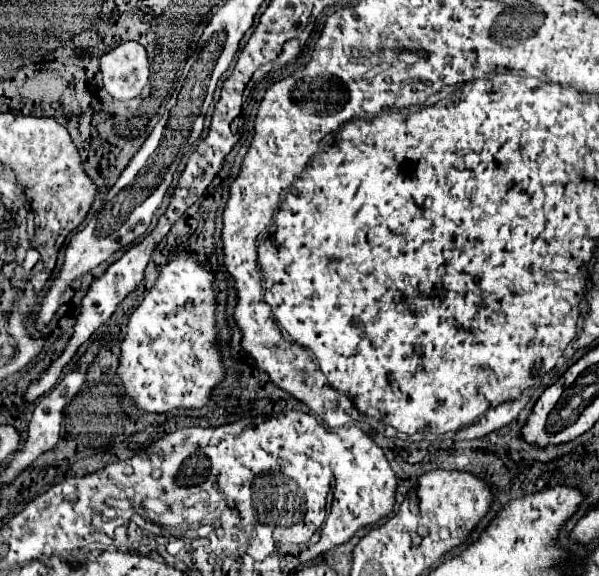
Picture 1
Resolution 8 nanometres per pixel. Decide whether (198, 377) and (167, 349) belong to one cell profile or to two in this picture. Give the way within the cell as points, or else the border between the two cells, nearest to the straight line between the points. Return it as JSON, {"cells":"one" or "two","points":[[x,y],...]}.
{"cells":"one","points":[[182,363]]}

